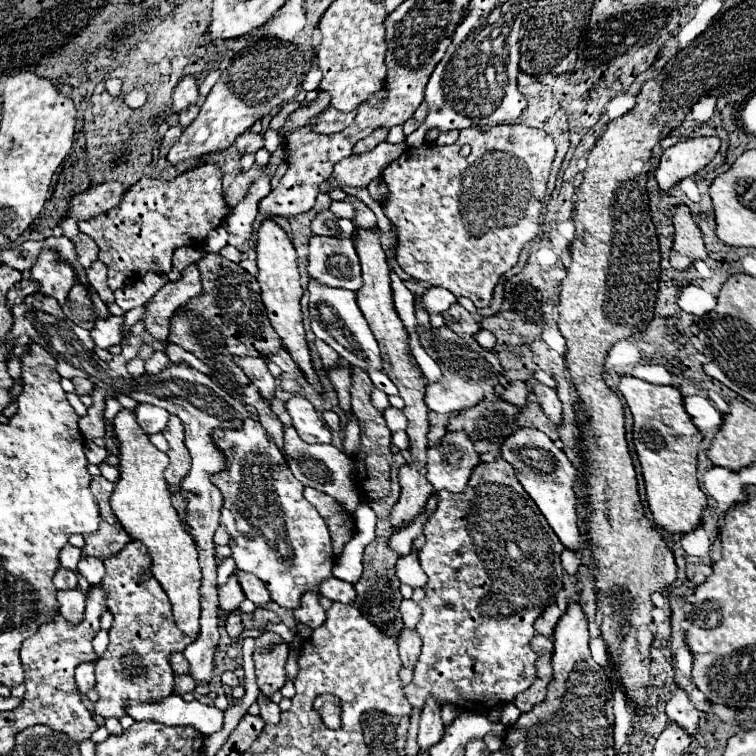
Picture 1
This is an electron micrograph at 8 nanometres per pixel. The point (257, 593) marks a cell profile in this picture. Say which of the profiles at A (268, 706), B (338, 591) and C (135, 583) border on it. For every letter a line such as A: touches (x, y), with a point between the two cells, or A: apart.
A: apart
B: apart
C: apart

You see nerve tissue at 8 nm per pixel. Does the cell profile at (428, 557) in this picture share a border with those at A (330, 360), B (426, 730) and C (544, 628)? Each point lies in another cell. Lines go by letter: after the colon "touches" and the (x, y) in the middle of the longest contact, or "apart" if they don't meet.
A: apart
B: touches (433, 697)
C: touches (539, 615)

